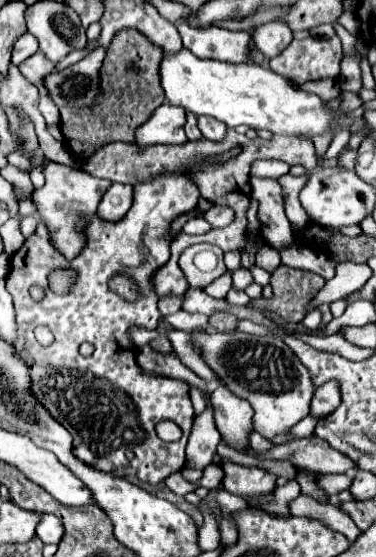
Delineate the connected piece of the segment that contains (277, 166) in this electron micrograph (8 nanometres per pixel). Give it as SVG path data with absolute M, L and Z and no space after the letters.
M256 160L251 167L251 174L257 177L278 179L289 173L291 166L278 160Z

